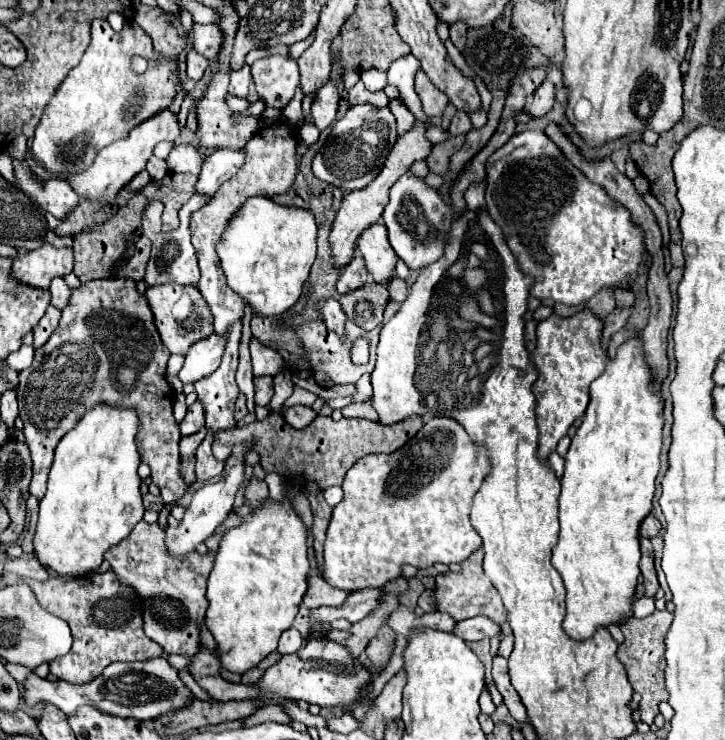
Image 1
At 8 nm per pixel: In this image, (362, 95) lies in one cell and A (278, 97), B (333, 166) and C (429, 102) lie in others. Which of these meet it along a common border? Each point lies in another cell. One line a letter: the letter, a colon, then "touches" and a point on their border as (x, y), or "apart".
A: apart
B: touches (369, 103)
C: apart

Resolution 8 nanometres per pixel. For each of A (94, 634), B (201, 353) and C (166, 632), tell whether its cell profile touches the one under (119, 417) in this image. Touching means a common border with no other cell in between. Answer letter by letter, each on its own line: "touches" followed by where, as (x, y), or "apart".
A: touches (82, 575)
B: apart
C: touches (122, 539)

